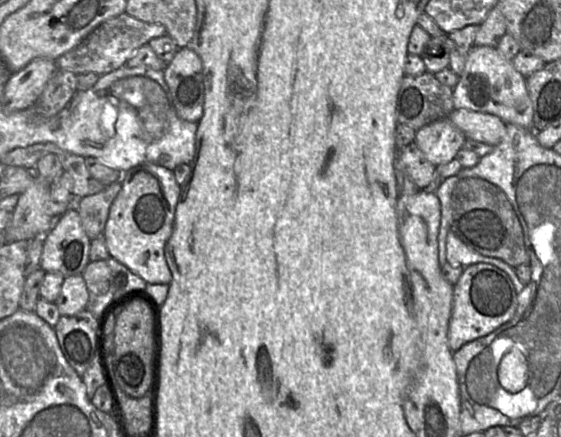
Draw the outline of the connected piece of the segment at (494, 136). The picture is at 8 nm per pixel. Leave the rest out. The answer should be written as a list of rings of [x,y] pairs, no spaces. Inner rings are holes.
[[[455,109],[448,115],[448,117],[453,122],[453,124],[464,133],[466,139],[471,139],[488,145],[496,146],[503,140],[506,135],[507,124],[499,117],[492,114],[466,109]]]

